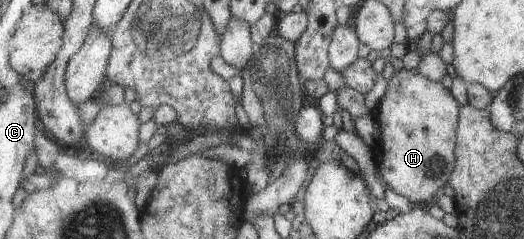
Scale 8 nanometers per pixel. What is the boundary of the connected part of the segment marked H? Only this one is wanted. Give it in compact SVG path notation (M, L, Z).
M418 69L416 70L399 70L394 76L388 81L388 86L386 89L386 94L380 100L380 104L377 106L375 111L375 117L378 119L379 127L381 127L381 150L383 151L383 155L381 155L381 163L379 165L379 172L386 183L386 185L391 188L397 194L404 196L408 201L411 201L413 205L417 205L419 203L433 203L435 201L435 193L441 189L441 187L445 187L449 184L449 179L451 179L453 175L453 171L455 171L455 165L457 165L457 157L455 156L455 149L457 148L457 130L460 123L460 104L459 101L452 95L452 91L450 89L445 88L441 81L432 81L427 77L424 77L419 73Z

